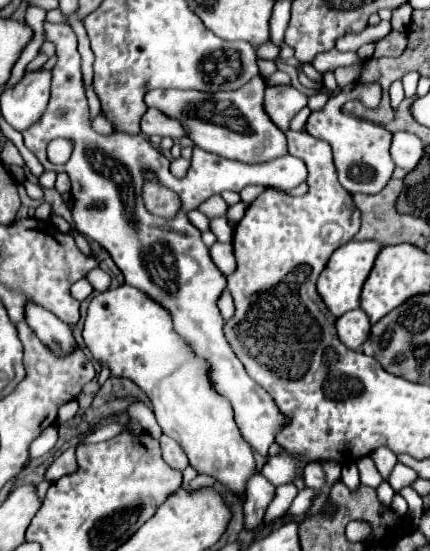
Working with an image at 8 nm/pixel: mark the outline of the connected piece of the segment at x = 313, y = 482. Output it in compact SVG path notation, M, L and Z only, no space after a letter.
M319 462L309 463L303 471L302 479L306 487L316 490L321 489L325 483L325 475L321 464Z

